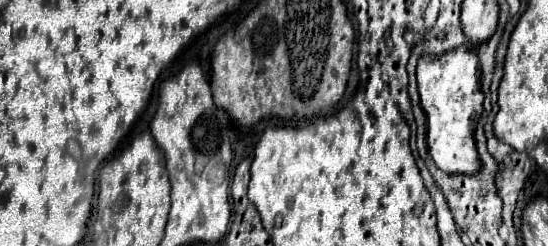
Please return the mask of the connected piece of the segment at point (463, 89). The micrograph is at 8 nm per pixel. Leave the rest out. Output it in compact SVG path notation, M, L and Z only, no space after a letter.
M463 45L417 65L417 89L427 117L427 145L435 165L453 175L477 175L481 161L475 145L475 125L483 113L483 93L477 75L477 49Z

